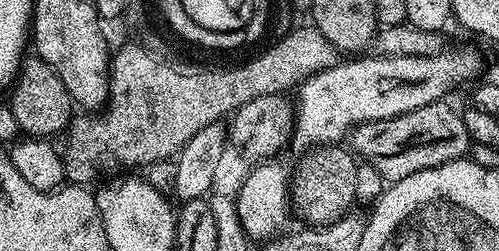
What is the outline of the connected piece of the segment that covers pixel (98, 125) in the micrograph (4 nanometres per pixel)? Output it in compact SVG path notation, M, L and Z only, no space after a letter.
M306 24L285 34L276 45L269 46L252 61L235 65L232 69L174 69L173 66L158 61L155 58L158 56L142 44L123 45L119 50L116 48L111 59L111 82L106 105L98 111L87 111L79 115L83 117L76 116L65 130L67 146L62 146L61 149L64 178L70 184L87 187L92 184L90 181L95 181L98 177L110 178L124 171L135 171L131 169L138 165L146 167L155 161L174 158L187 146L189 139L193 139L193 135L201 131L201 127L222 122L243 104L258 96L284 94L290 85L298 86L315 73L336 65L341 57L339 50L333 47L333 43L329 43L329 39L325 39L325 35L321 35L321 31L315 29L314 24Z

